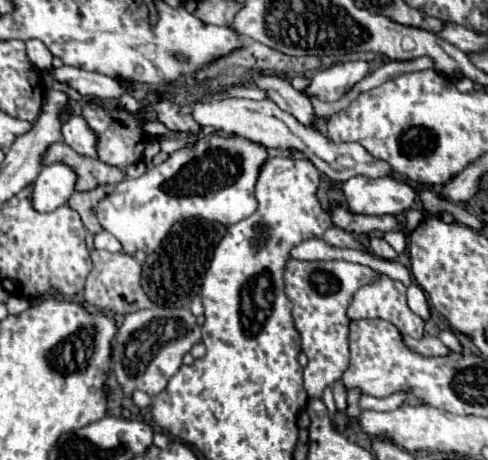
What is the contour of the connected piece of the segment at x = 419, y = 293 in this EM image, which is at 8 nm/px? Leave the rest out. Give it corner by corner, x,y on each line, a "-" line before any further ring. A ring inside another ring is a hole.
418,284
408,286
408,308
422,320
430,320
430,304
424,290

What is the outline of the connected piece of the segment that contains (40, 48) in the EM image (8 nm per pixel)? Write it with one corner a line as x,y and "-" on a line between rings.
28,40
26,42
26,52
28,52
30,62
36,68
40,68
40,70
50,70
52,68
52,54
46,48
44,42
40,42
40,40

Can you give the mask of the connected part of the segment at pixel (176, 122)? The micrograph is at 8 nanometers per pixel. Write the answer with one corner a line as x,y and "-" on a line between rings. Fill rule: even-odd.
160,100
158,104
152,106
158,112
158,120
170,128
170,130
192,130
194,134
198,134
200,126
188,116
180,116
178,114
178,104
174,104
172,100

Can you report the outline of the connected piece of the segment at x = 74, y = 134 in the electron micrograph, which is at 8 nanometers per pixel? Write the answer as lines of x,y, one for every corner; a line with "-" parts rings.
72,116
62,126
62,138
78,154
98,158
98,142
100,142
98,132
94,132
82,116

